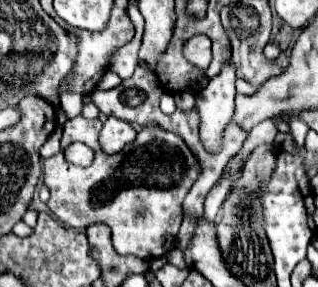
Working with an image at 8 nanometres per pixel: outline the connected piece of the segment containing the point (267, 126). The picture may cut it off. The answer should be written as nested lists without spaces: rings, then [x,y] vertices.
[[[266,119],[266,121],[258,123],[258,125],[250,131],[250,135],[248,135],[248,139],[244,141],[242,149],[238,151],[241,160],[247,160],[248,155],[252,153],[254,147],[258,147],[258,145],[262,145],[262,143],[272,143],[276,133],[278,133],[278,129],[276,129],[276,119]]]

